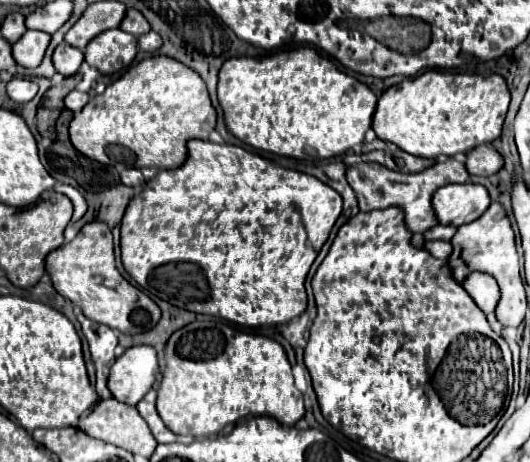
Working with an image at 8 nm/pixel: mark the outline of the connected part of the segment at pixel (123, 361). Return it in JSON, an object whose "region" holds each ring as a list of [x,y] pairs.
{"region":[[[151,346],[127,348],[111,366],[107,388],[119,402],[135,406],[151,390],[157,366],[157,354]]]}

